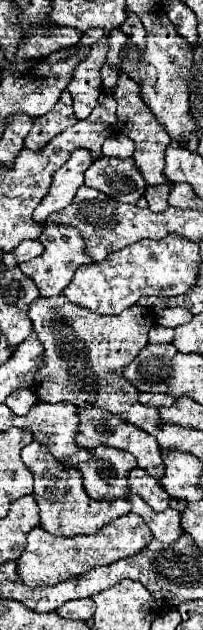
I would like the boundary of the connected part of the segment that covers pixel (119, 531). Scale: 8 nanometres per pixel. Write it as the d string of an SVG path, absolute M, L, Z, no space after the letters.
M128 512L126 516L120 516L118 520L104 524L96 534L90 534L90 536L70 536L70 538L54 536L54 534L46 532L42 526L36 526L28 532L28 546L18 560L18 574L28 586L56 584L66 578L80 576L82 572L86 572L90 568L104 566L104 564L116 562L120 558L128 558L128 556L140 552L148 544L150 538L152 538L150 528L134 512Z

